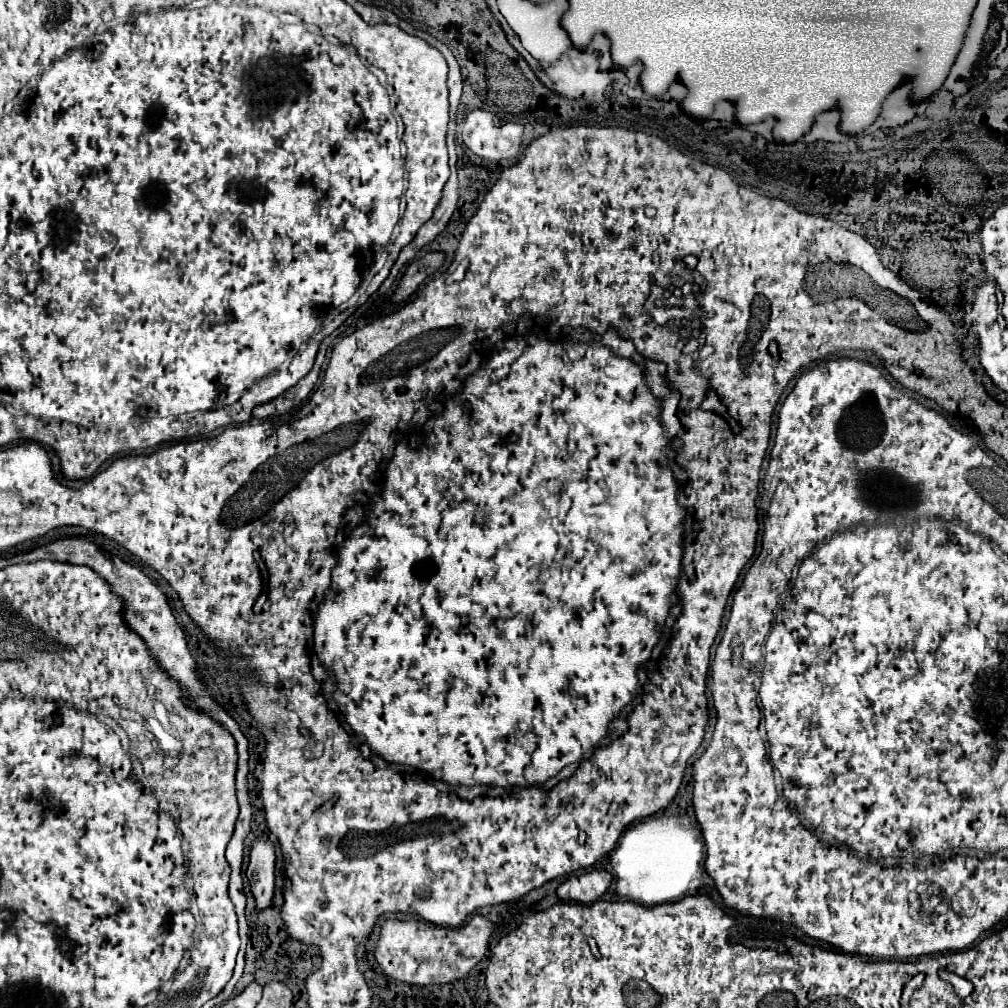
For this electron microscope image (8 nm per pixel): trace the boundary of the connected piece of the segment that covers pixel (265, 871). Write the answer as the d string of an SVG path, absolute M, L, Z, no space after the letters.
M257 834L251 842L249 852L249 866L247 866L247 878L251 882L251 890L255 894L257 910L263 910L271 904L273 888L275 888L275 848L273 842L269 842L265 836Z

